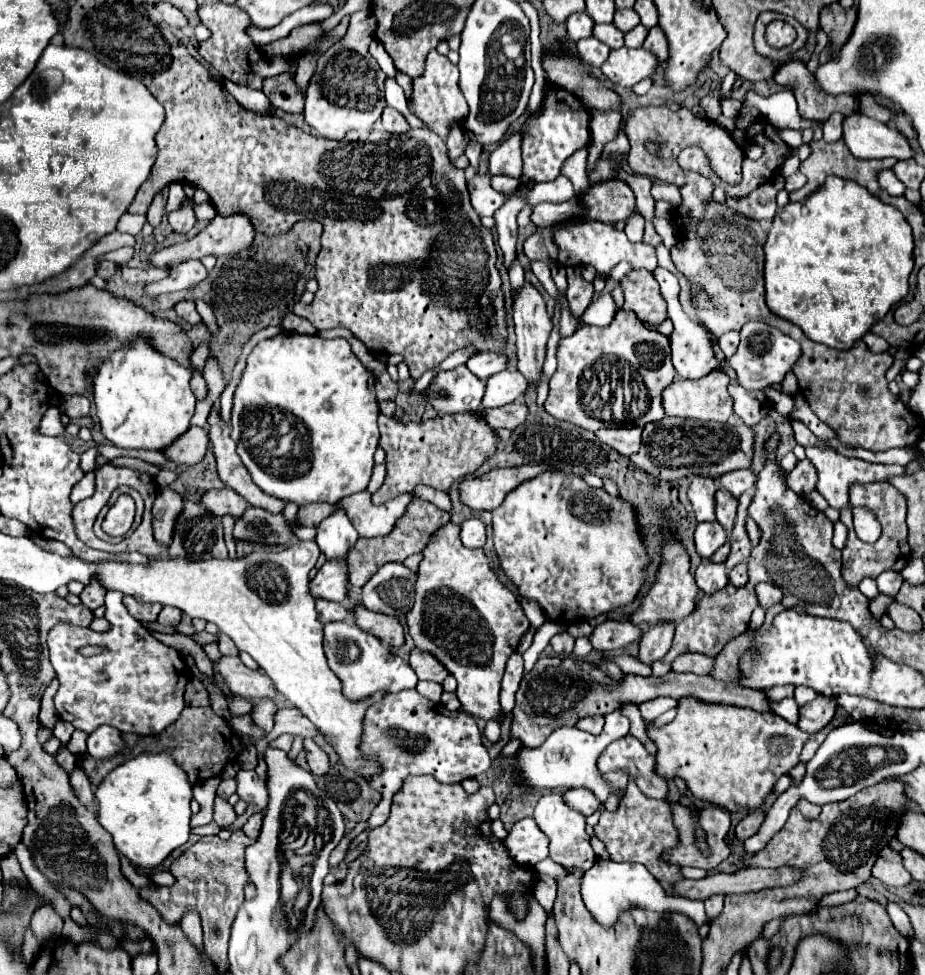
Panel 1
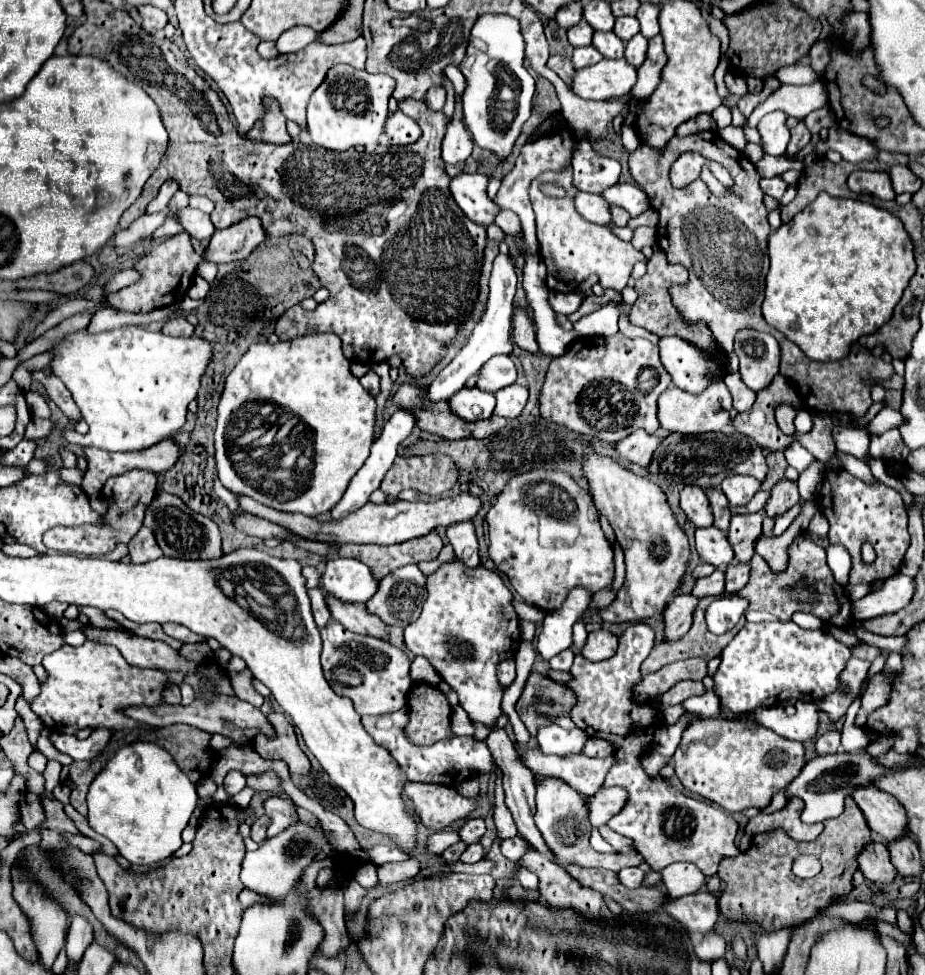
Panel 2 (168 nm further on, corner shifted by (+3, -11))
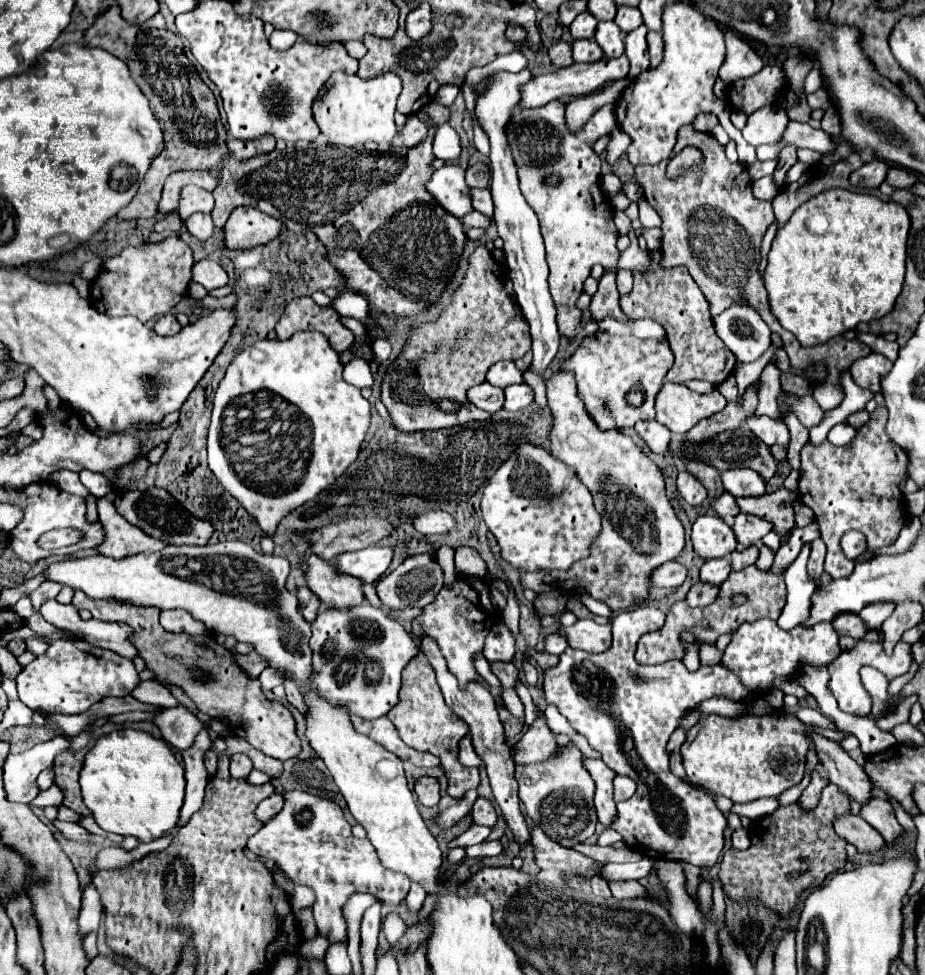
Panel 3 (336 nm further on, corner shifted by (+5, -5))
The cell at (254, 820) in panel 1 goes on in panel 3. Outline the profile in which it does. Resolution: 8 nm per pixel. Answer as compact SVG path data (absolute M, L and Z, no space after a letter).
M272 793L268 799L264 799L260 805L258 805L258 809L256 809L256 817L260 817L262 819L262 823L266 823L266 821L270 821L280 809L282 809L282 805L284 805L284 795L282 793Z

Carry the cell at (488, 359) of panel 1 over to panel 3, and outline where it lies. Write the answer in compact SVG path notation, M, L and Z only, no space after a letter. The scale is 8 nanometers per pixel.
M500 361L500 363L494 363L490 367L490 371L486 375L486 381L490 385L496 385L496 387L504 389L504 387L514 385L514 383L524 383L524 375L512 361Z

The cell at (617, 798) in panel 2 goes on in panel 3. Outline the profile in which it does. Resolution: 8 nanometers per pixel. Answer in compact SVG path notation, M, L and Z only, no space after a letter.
M618 775L614 779L614 801L624 801L624 799L630 799L632 793L636 791L636 783L630 779L630 777L622 777Z

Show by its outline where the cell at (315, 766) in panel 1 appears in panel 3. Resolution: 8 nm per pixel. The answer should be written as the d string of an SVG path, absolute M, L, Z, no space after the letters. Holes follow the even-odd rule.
M74 591L72 605L76 609L88 609L94 619L102 621L124 621L132 627L130 641L138 649L138 655L144 659L146 669L156 675L158 683L168 683L180 687L208 717L228 719L230 731L250 741L252 747L260 749L262 753L276 757L280 761L292 759L300 753L300 739L296 735L296 721L292 713L276 701L268 701L260 689L260 681L250 679L250 675L236 663L234 655L216 643L210 631L204 635L190 635L190 633L170 633L162 629L158 623L158 609L154 607L136 607L136 605L118 605L118 601L94 601L84 593ZM188 667L208 667L214 675L214 683L196 683L190 679ZM250 731L250 733L248 733ZM250 737L250 739L248 739Z

